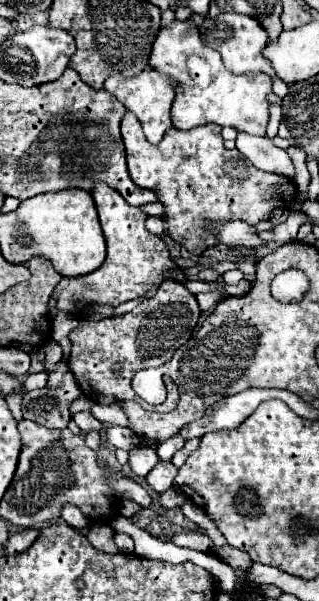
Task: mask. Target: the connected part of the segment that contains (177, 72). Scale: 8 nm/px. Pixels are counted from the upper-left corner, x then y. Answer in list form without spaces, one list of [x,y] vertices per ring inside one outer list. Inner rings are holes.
[[[173,20],[169,26],[161,26],[161,30],[155,36],[151,54],[149,54],[149,66],[155,68],[161,74],[167,74],[175,88],[175,100],[171,108],[171,120],[173,126],[179,130],[191,130],[195,126],[203,124],[217,124],[217,126],[231,126],[237,132],[249,132],[255,136],[265,136],[265,128],[269,122],[269,102],[267,94],[271,92],[271,78],[267,74],[231,74],[221,60],[221,54],[213,48],[205,46],[201,42],[199,28],[193,24],[193,20]]]

